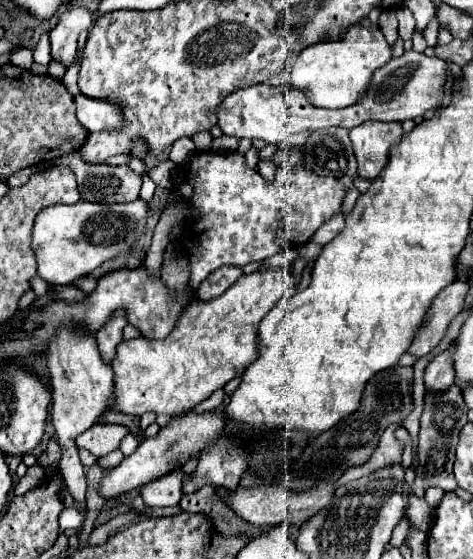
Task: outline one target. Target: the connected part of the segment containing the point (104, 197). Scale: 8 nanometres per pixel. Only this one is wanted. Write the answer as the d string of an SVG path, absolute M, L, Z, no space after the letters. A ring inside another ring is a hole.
M79 150L59 156L55 164L69 164L79 182L81 198L87 202L115 204L131 202L139 198L143 178L135 174L129 166L107 166L107 164L87 164L79 160Z

